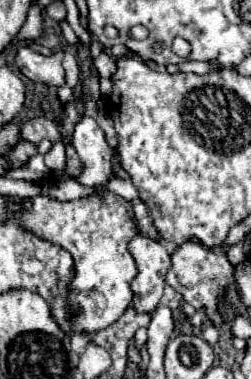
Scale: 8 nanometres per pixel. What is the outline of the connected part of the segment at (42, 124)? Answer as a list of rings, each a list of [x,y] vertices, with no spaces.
[[[37,117],[37,119],[31,119],[23,125],[21,129],[21,137],[25,141],[31,141],[31,143],[39,143],[41,139],[51,139],[51,141],[59,141],[61,139],[61,131],[59,127],[47,119],[47,117]]]

